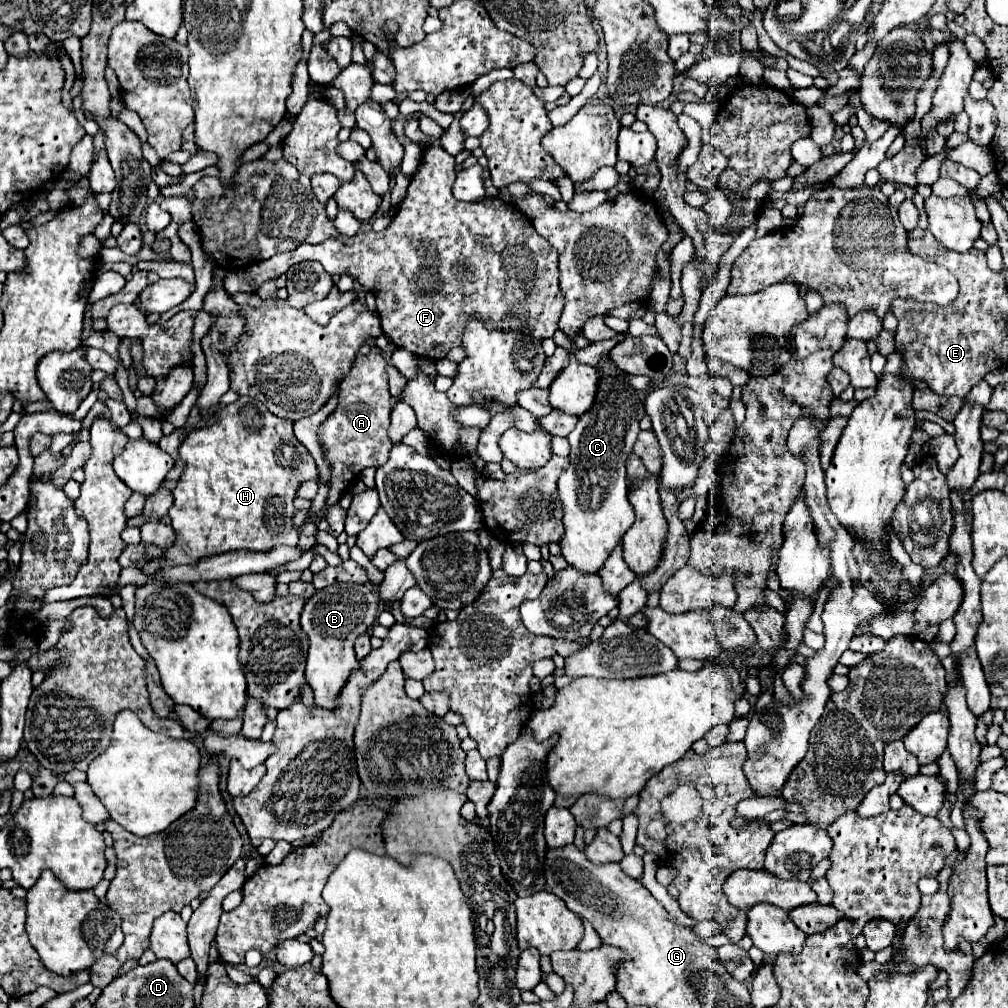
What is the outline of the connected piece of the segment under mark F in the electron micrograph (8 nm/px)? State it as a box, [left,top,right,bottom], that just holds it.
[224,147,564,361]

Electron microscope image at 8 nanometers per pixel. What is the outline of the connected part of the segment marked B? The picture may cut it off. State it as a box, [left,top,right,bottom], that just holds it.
[302,583,380,709]

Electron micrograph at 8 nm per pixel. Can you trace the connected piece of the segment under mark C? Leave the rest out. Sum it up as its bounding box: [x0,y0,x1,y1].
[558,357,646,573]

